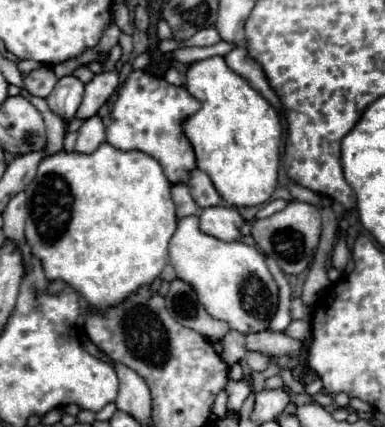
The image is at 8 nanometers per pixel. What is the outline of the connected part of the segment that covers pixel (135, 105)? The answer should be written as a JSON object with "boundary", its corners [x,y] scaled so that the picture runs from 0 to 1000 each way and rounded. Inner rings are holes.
{"boundary":[[[345,166],[325,199],[314,199],[278,297],[278,335],[314,354],[366,354],[408,372],[434,410],[455,429],[486,429],[491,405],[506,396],[506,358],[491,326],[475,311],[475,283],[517,255],[512,232],[470,199],[455,204],[429,185],[397,180],[377,166]]]}

